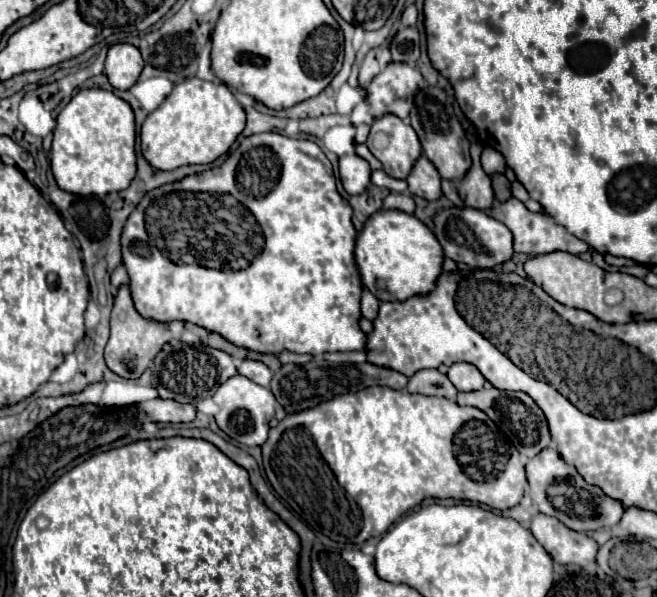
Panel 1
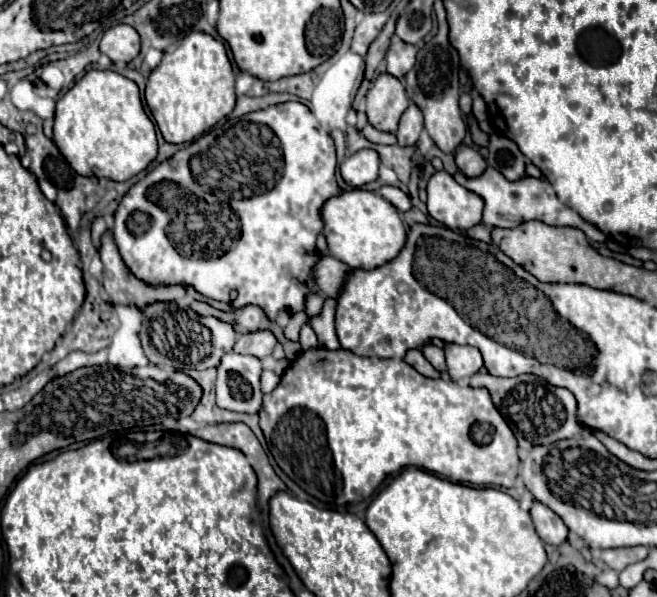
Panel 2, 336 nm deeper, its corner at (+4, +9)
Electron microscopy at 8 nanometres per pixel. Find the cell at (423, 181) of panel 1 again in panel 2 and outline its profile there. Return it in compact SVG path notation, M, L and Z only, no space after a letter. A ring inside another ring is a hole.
M410 104L404 110L400 124L398 124L398 130L396 130L398 144L400 146L412 146L418 140L422 130L424 130L424 118L420 114L420 108L416 104Z

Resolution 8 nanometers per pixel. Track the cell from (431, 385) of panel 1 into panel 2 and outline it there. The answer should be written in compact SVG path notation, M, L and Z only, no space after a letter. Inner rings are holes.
M426 344L426 346L422 348L422 354L428 358L428 362L430 362L436 370L446 372L446 360L444 360L442 348L436 348L436 346L432 346L432 344Z

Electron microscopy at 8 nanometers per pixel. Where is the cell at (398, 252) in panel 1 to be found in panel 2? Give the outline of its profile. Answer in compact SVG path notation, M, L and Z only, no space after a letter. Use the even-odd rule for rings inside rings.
M360 188L328 198L328 202L322 206L322 222L330 256L348 264L350 268L372 270L384 262L390 262L402 250L406 238L406 228L396 208L382 196Z

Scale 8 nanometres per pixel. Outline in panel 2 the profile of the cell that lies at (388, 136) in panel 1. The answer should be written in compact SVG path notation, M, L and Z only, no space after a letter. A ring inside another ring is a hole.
M380 74L366 94L366 116L368 122L384 132L396 132L402 112L410 100L398 78L392 74Z

